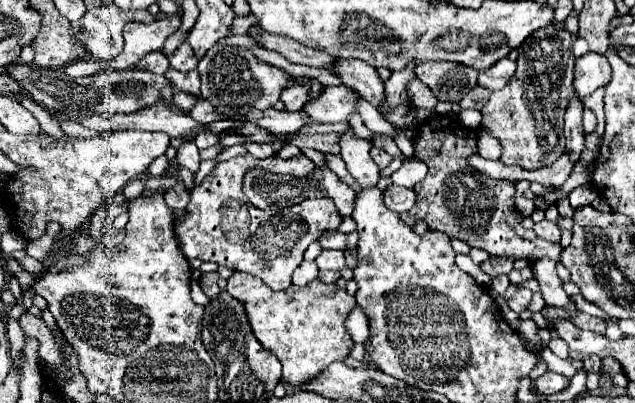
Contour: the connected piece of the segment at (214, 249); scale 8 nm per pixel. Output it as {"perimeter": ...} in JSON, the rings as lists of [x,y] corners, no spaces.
{"perimeter":[[[253,155],[233,157],[229,161],[217,163],[215,169],[191,191],[191,201],[187,205],[187,219],[175,227],[181,251],[187,259],[199,257],[201,261],[213,261],[235,271],[251,273],[263,279],[271,289],[289,289],[293,271],[301,265],[305,249],[317,241],[325,231],[337,229],[341,225],[341,215],[329,197],[305,199],[283,213],[261,211],[249,203],[243,193],[243,177],[249,169],[265,169],[275,175],[307,177],[317,171],[317,165],[305,155],[293,159],[281,159],[277,155],[267,159],[255,159]]]}

